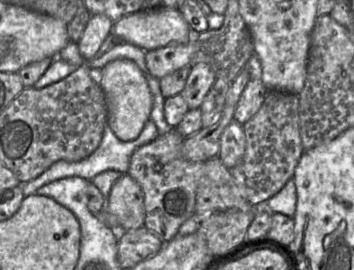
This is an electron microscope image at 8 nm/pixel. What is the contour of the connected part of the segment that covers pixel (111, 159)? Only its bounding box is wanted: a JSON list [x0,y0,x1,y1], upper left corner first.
[22,119,159,196]

